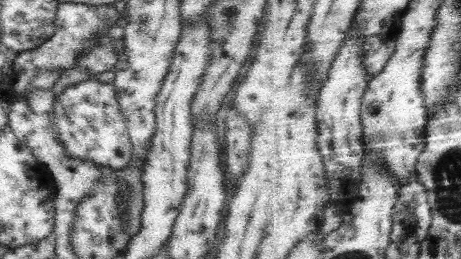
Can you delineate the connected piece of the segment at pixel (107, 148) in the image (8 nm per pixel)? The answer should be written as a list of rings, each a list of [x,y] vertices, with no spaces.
[[[96,80],[83,81],[67,87],[54,97],[53,128],[71,159],[78,162],[81,158],[87,158],[97,165],[109,166],[118,171],[128,165],[132,152],[127,121],[119,107],[113,85]]]

